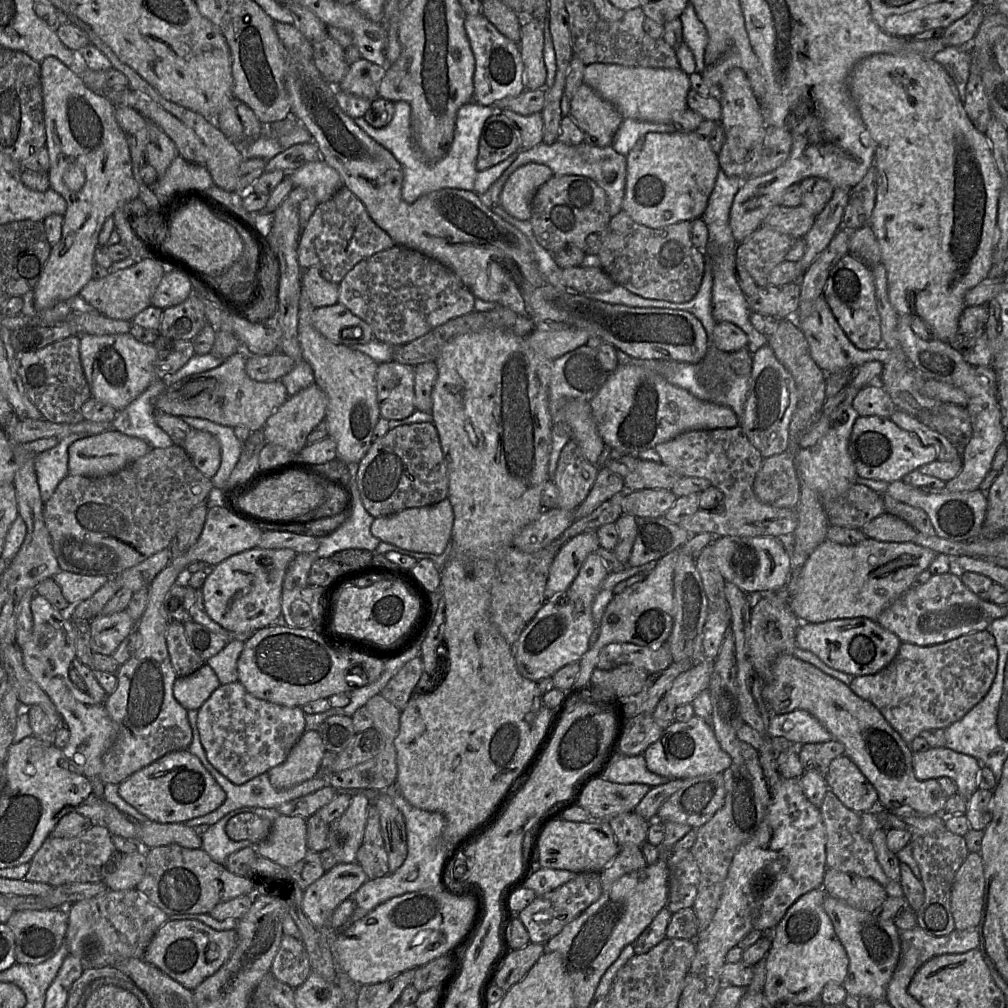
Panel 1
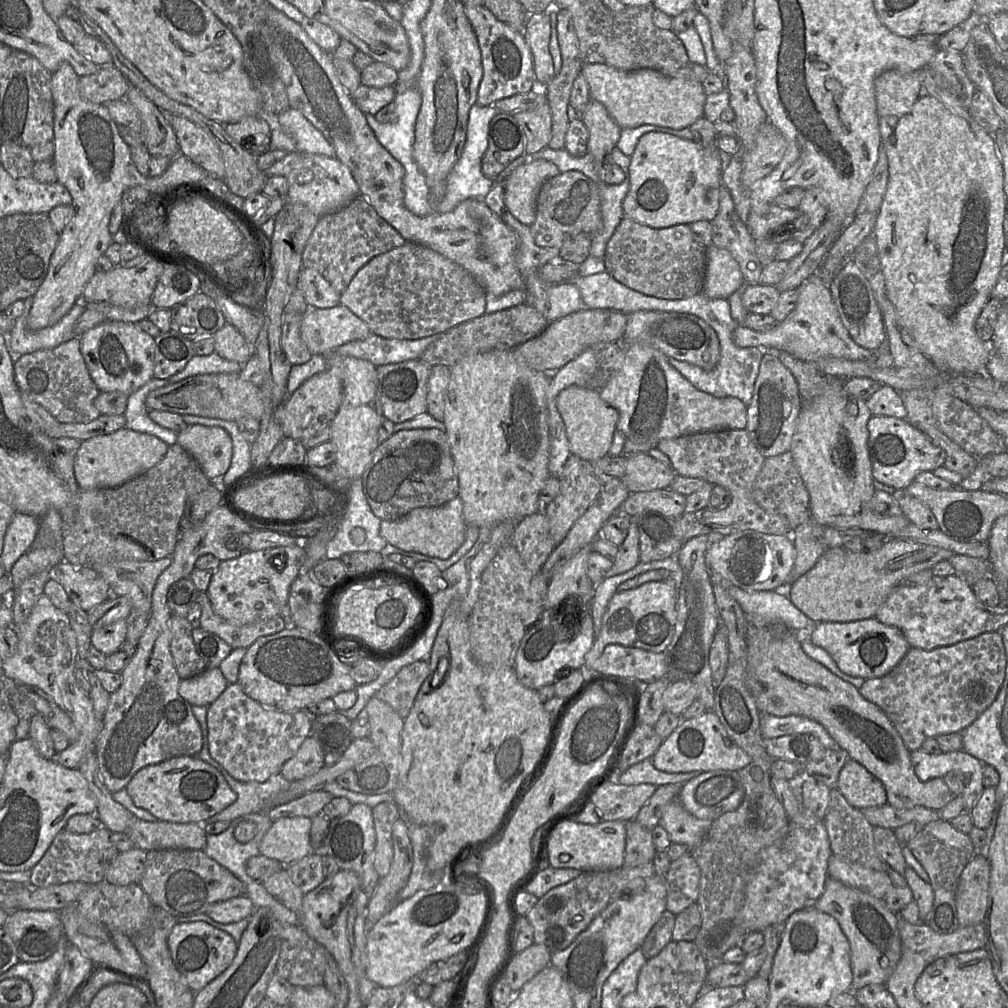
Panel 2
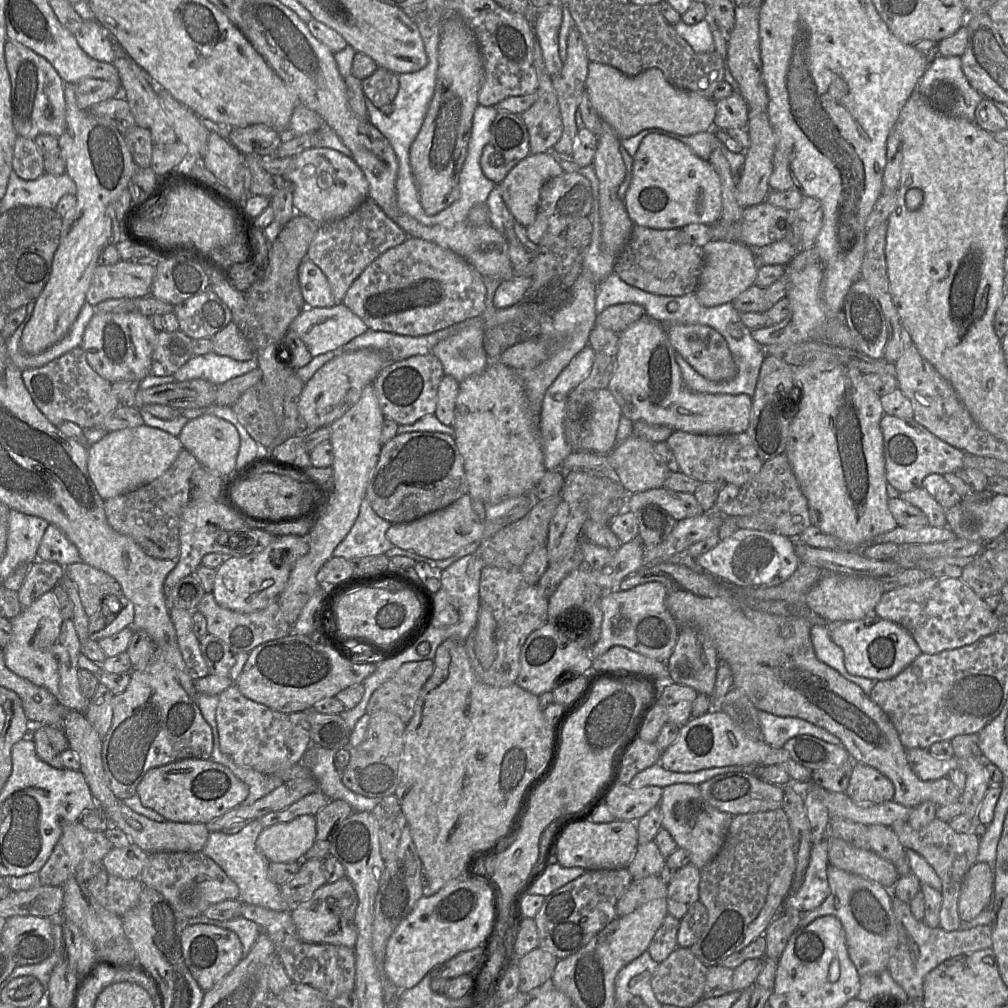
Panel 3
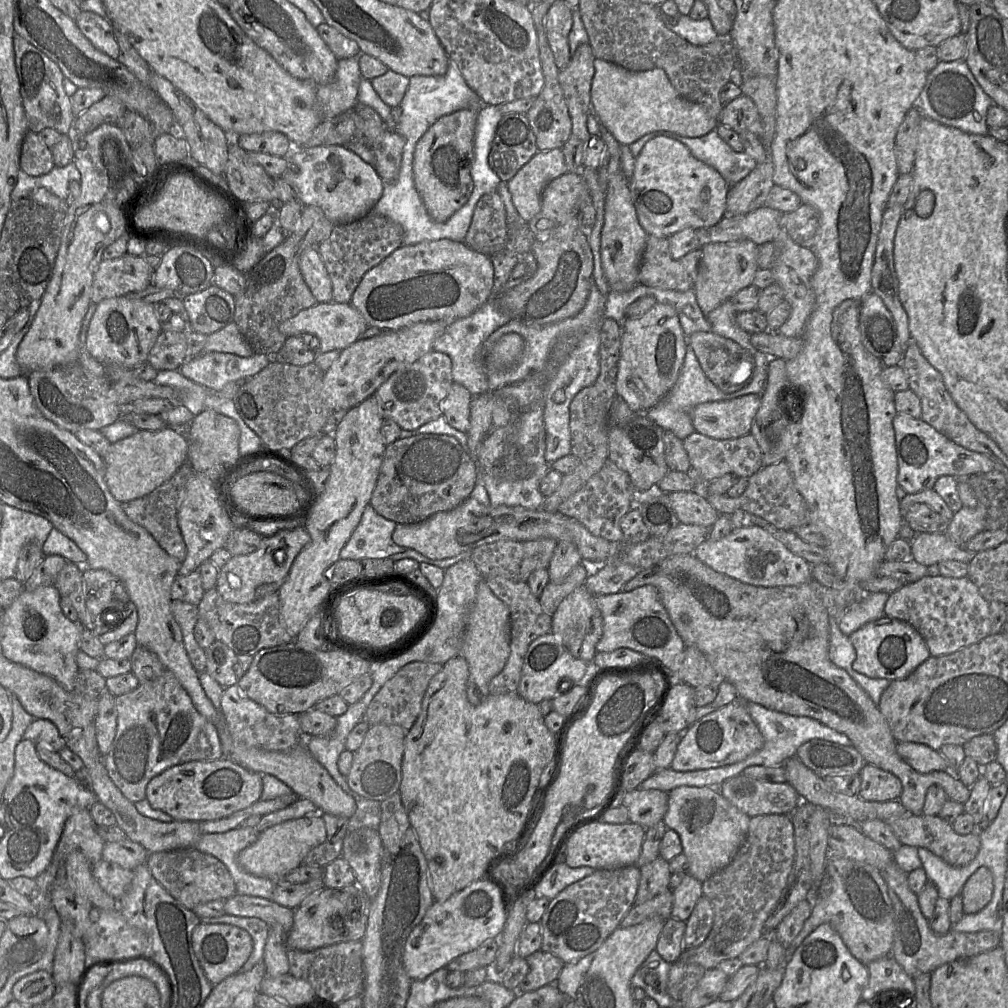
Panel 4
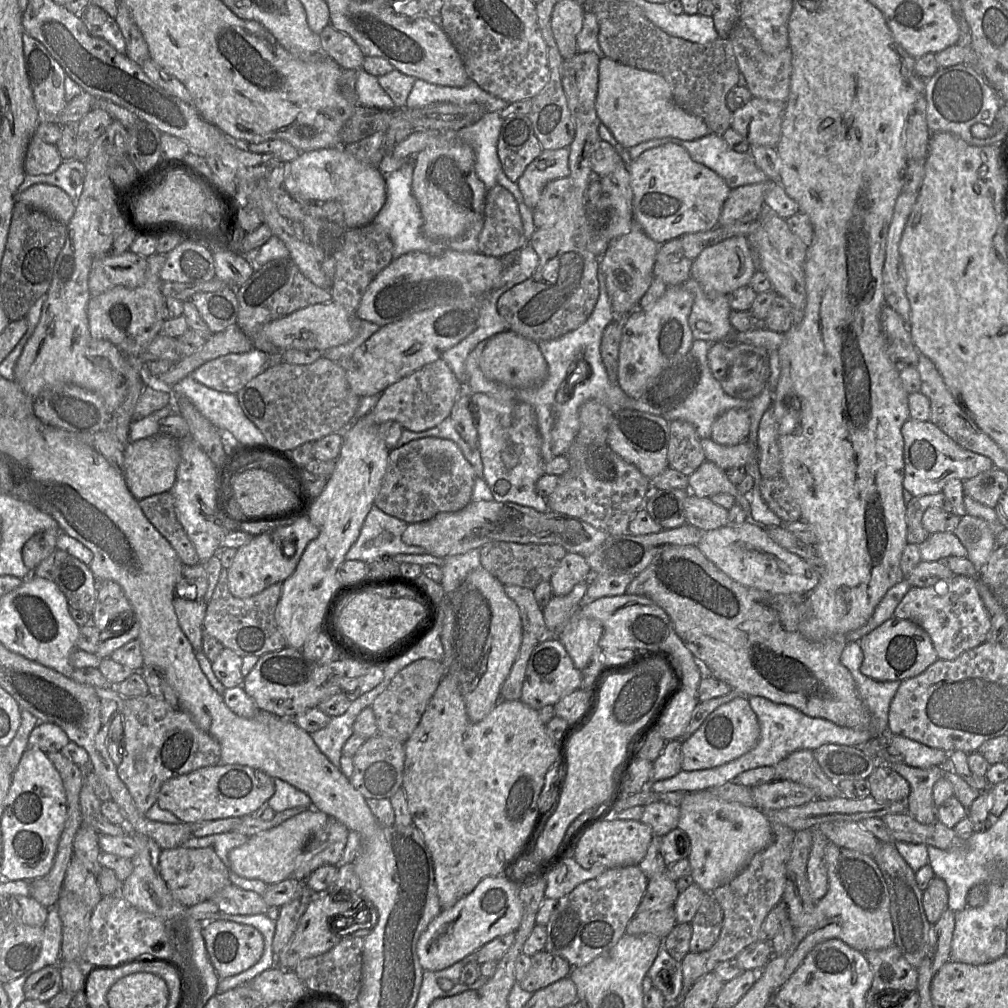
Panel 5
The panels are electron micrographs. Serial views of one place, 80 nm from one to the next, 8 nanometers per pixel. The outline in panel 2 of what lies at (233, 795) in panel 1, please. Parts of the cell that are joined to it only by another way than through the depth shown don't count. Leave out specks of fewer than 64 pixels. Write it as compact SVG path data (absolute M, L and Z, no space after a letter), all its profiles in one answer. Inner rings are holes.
M192 706L192 712L200 725L202 731L202 737L203 737L203 746L197 756L204 762L214 767L224 776L230 788L237 794L237 798L234 803L223 809L221 812L213 815L212 817L204 821L200 821L197 824L199 824L200 826L206 826L209 823L211 824L221 821L232 822L233 820L243 815L249 813L257 813L257 812L267 812L268 810L278 805L287 803L285 802L285 791L289 788L291 782L287 781L280 774L271 775L264 782L256 782L256 781L241 782L232 778L230 774L210 756L208 750L208 741L207 741L207 723L206 723L207 707L208 706Z

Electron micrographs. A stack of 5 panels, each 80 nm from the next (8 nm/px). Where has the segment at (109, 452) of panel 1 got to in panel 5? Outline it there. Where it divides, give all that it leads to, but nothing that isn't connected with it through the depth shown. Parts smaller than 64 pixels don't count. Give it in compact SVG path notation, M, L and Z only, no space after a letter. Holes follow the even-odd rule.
M168 433L130 441L124 448L123 476L131 494L139 501L148 496L170 491L180 461L178 439Z

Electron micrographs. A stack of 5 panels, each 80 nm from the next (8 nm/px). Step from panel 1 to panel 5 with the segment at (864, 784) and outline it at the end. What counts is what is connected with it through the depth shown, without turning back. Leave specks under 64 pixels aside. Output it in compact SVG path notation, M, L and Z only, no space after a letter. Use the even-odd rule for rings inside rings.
M879 764L867 781L870 785L870 796L878 802L906 801L910 793L908 781L886 764Z

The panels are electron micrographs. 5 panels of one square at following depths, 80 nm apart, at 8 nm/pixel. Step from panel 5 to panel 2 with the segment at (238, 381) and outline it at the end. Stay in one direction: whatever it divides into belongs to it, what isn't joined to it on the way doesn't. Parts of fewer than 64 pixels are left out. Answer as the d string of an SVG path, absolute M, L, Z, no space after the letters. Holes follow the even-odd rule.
M212 352L209 355L196 354L181 371L171 376L168 384L176 383L188 377L201 374L240 374L242 368L242 364L222 358L216 352Z

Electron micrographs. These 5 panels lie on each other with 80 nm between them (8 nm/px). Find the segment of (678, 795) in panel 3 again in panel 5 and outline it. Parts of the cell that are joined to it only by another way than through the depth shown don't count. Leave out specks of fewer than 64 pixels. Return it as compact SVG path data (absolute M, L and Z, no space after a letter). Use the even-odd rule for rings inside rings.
M709 791L687 793L681 802L678 829L684 831L691 843L688 860L691 866L691 877L705 893L733 880L749 863L753 855L768 847L773 840L770 820L765 813L755 807L746 807L736 802L725 802Z

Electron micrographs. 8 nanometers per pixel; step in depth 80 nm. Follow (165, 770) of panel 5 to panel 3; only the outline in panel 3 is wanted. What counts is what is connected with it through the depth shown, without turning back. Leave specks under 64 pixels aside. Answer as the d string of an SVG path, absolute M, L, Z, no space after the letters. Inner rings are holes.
M155 657L143 670L131 670L127 688L114 695L112 707L112 724L102 739L102 762L109 786L119 800L135 796L138 784L152 768L188 758L211 759L211 726L204 719L196 699L191 698L181 686L175 669L163 658Z

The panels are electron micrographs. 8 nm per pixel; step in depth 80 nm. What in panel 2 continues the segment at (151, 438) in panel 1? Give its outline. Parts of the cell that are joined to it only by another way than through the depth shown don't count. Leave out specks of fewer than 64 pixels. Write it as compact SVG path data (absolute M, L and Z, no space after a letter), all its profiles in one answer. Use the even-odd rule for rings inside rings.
M171 377L167 379L151 378L146 384L131 394L127 407L123 413L126 418L125 428L154 435L169 446L177 442L178 434L170 429L160 426L149 416L149 409L146 406L146 398L150 392L169 385Z

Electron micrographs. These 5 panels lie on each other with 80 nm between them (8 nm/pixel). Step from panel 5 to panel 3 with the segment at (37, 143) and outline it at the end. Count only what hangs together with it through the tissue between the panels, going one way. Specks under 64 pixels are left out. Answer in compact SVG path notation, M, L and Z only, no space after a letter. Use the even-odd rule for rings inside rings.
M18 137L13 151L13 172L24 180L35 180L45 174L44 155L34 139Z

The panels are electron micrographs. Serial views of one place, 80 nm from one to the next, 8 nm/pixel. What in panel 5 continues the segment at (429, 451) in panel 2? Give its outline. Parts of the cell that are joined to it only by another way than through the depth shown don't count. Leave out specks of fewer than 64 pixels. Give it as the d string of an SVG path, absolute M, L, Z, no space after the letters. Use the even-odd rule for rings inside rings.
M423 437L390 450L386 473L374 505L408 524L424 522L439 513L456 512L467 506L474 481L471 464L453 441Z

